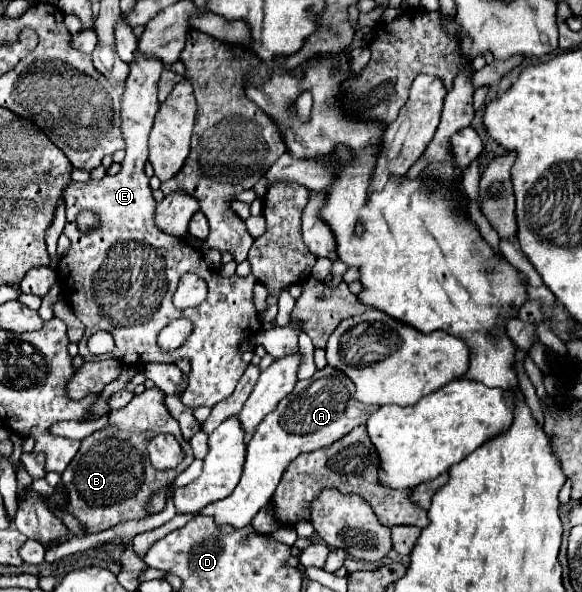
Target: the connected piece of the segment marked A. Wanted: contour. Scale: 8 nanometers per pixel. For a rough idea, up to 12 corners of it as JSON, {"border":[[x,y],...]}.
{"border":[[324,367],[278,403],[248,441],[244,473],[204,507],[248,527],[290,461],[364,425],[342,371]]}

